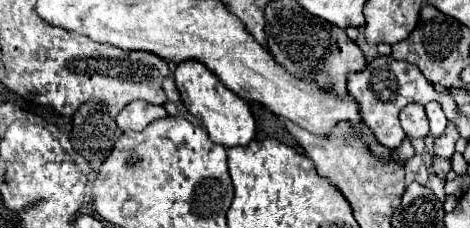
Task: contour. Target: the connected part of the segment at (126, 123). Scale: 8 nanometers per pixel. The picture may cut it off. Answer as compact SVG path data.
M133 100L119 112L115 120L117 120L117 126L125 132L125 130L143 130L153 120L159 120L165 116L167 116L167 110L163 106L153 106L145 100Z

